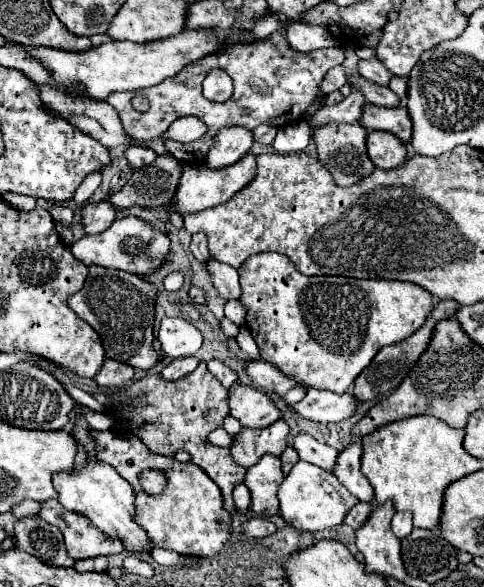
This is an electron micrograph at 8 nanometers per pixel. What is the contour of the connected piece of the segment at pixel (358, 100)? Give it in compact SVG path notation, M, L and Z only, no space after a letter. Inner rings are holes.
M352 90L350 96L346 96L340 104L334 106L322 106L318 110L318 114L308 122L310 128L314 130L316 126L322 126L326 122L358 122L362 116L362 108L364 108L366 100L362 94L356 94L356 90Z

